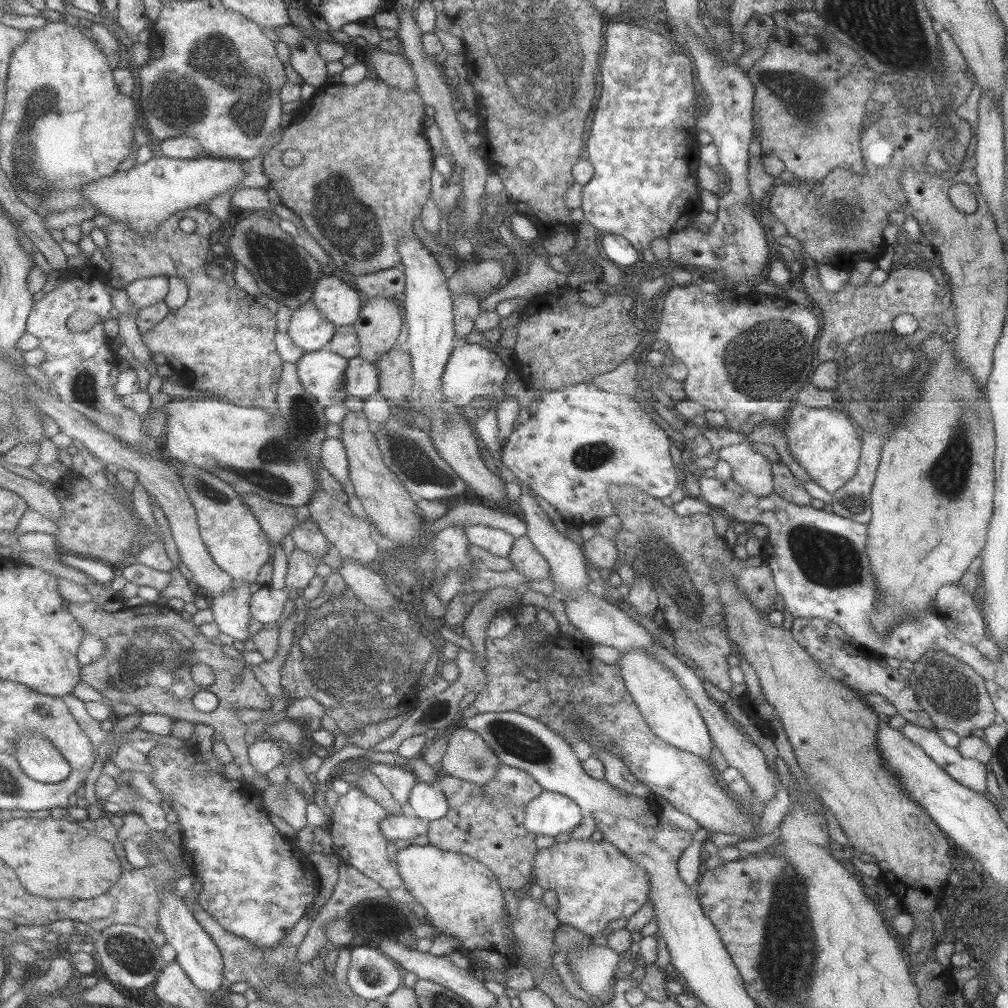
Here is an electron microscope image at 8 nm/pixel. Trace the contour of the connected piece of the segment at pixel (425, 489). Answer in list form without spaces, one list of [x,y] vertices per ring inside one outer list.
[[[393,415],[387,423],[371,422],[375,438],[379,442],[385,464],[399,476],[409,492],[416,498],[427,500],[446,500],[449,496],[459,496],[467,490],[467,482],[461,478],[455,469],[437,451],[433,437],[429,432],[413,428],[405,422],[405,418]]]

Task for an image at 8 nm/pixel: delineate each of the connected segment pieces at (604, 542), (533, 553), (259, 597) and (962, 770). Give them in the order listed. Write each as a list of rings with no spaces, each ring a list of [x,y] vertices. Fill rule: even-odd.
[[[597,533],[590,540],[584,542],[581,548],[587,566],[591,566],[595,571],[616,569],[618,553],[613,540]]]
[[[523,536],[515,542],[513,546],[513,551],[510,555],[510,560],[514,563],[514,569],[516,569],[521,575],[524,575],[527,579],[531,580],[547,580],[552,577],[552,569],[550,568],[550,563],[545,556],[535,547],[532,539],[528,536]]]
[[[268,585],[252,594],[252,618],[265,624],[275,620],[281,622],[289,600],[289,591],[288,586],[284,590],[276,590]]]
[[[907,722],[900,730],[909,742],[917,744],[955,782],[989,796],[985,782],[988,765],[975,759],[961,757],[961,753],[955,747],[949,747],[941,741],[935,730]]]

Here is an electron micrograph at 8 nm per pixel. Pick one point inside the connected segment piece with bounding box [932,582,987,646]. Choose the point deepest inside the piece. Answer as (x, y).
(954, 607)

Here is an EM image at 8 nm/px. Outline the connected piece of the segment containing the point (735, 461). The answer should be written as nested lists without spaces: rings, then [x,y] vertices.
[[[753,440],[726,445],[717,451],[717,456],[725,460],[731,469],[733,478],[745,492],[764,497],[773,490],[771,462],[753,448]]]

